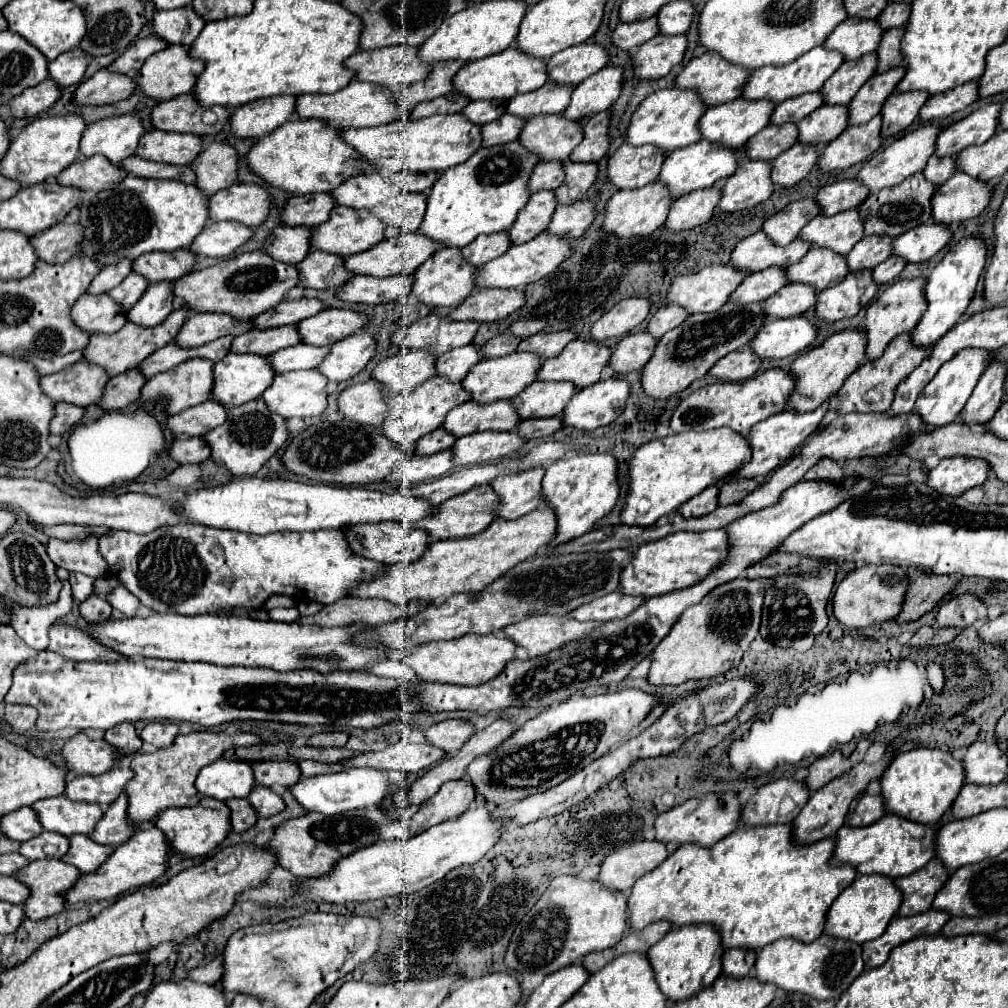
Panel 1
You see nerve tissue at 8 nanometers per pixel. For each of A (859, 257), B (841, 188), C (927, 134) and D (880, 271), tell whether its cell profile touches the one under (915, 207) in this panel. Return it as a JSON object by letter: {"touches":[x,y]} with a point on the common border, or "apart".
{"A":{"touches":[880,235]},"B":{"touches":[863,200]},"C":{"touches":[898,183]},"D":"apart"}

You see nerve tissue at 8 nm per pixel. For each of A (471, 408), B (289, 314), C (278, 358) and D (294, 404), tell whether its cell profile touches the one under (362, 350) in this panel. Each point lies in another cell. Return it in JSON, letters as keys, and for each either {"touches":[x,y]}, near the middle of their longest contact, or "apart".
{"A":"apart","B":"apart","C":{"touches":[324,357]},"D":{"touches":[322,374]}}

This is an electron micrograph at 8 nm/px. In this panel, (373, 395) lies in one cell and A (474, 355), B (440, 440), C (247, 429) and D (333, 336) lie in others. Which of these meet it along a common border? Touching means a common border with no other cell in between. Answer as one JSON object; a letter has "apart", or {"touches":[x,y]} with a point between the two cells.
{"A":"apart","B":"apart","C":"apart","D":"apart"}

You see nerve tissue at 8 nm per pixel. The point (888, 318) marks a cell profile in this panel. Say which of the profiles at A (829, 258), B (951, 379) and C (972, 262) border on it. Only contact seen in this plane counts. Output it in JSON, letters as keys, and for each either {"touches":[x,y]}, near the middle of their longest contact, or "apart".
{"A":"apart","B":"apart","C":{"touches":[924,309]}}

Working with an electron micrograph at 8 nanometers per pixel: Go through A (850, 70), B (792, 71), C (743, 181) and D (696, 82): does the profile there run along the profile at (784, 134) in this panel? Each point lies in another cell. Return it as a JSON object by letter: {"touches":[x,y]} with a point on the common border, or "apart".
{"A":"apart","B":"apart","C":{"touches":[759,159]},"D":"apart"}

